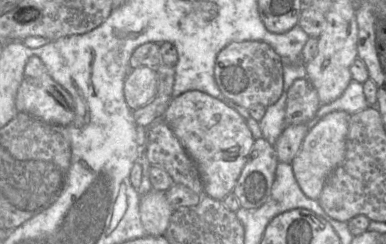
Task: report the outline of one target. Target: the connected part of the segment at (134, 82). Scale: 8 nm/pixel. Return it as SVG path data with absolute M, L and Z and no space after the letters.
M141 66L129 71L123 86L124 99L128 107L134 111L147 103L157 91L157 75L154 68Z

